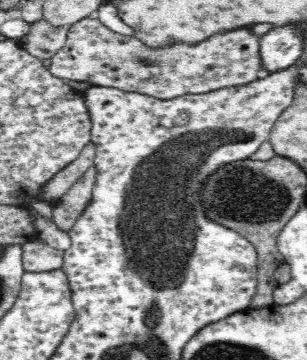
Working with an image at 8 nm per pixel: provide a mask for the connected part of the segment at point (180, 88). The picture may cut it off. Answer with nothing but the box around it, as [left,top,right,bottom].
[49,17,268,100]

